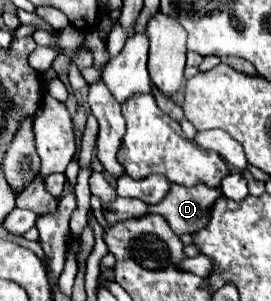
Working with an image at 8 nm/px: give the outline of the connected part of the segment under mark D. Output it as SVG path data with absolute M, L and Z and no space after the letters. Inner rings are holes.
M202 182L192 188L172 184L166 198L160 204L150 206L150 212L164 216L178 236L192 234L208 224L212 206L220 196L220 188L210 188Z

